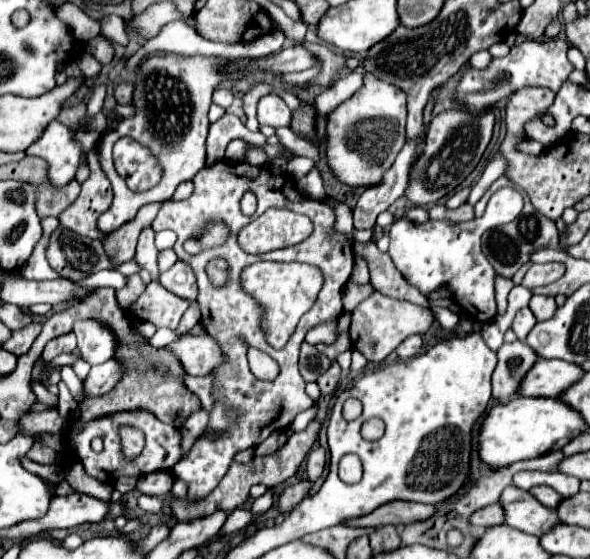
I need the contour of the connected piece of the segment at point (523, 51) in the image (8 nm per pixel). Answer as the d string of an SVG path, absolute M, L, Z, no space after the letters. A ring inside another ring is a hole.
M526 38L524 42L514 44L504 58L494 58L486 70L466 68L458 84L456 100L468 104L466 110L480 114L484 110L490 110L500 98L510 96L524 86L544 86L552 92L558 92L558 88L566 82L568 74L574 70L566 58L566 50L568 50L568 42L564 40L548 38L538 42L538 40Z

